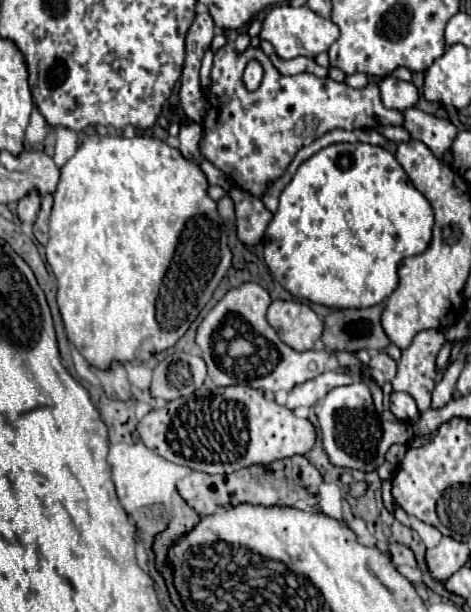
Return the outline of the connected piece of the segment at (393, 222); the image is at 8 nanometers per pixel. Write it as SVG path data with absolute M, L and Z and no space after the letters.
M337 143L303 161L291 183L283 189L279 207L263 239L265 263L273 277L299 299L333 309L373 307L395 291L399 281L397 265L401 259L427 249L431 227L433 211L429 201L415 189L389 151L367 143Z

